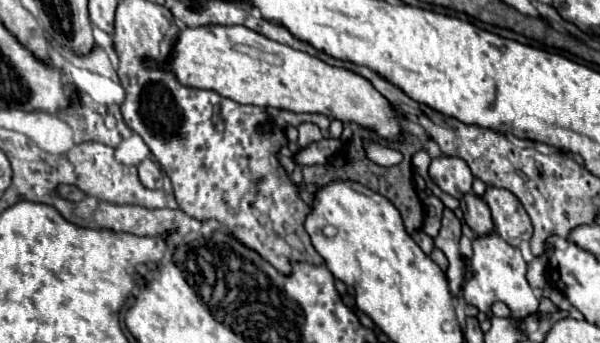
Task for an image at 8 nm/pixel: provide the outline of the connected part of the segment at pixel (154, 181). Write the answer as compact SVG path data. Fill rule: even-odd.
M145 159L139 165L139 179L147 189L161 189L163 187L163 173L153 159Z

